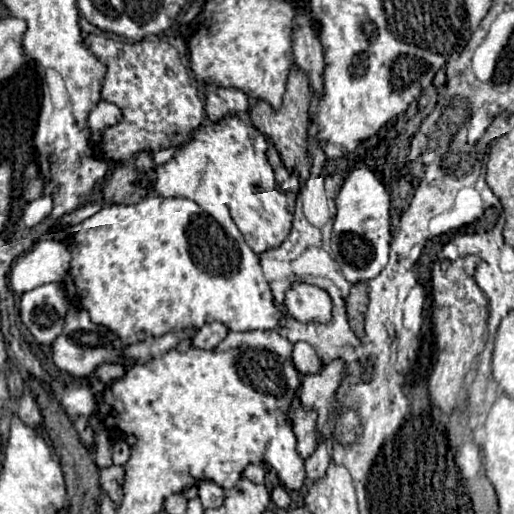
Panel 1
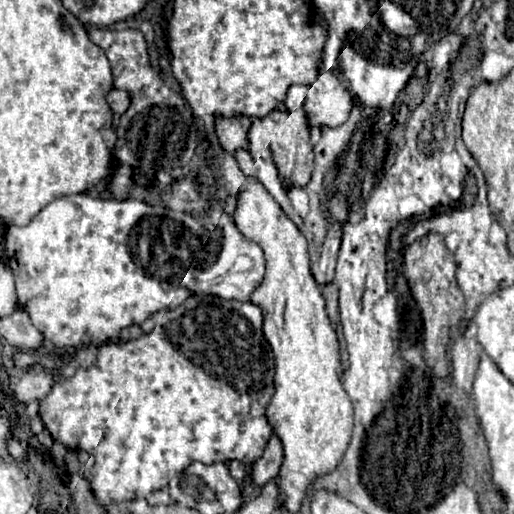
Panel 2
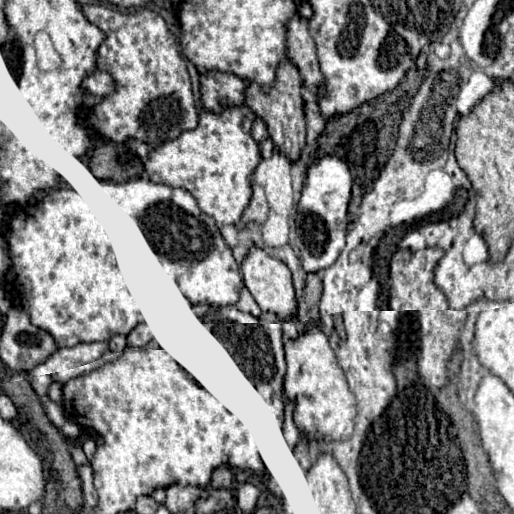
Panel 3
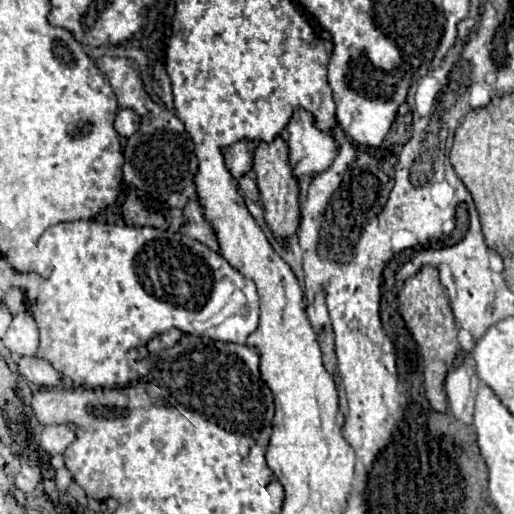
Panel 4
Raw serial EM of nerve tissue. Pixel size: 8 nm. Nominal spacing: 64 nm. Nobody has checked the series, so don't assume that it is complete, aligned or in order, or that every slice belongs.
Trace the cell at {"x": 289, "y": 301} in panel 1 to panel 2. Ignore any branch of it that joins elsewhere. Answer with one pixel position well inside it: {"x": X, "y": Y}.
{"x": 312, "y": 413}

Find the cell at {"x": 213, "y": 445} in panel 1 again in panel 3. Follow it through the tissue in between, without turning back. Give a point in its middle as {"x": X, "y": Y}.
{"x": 167, "y": 415}

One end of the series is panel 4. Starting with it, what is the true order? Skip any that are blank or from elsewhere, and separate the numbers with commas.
4, 2, 3, 1

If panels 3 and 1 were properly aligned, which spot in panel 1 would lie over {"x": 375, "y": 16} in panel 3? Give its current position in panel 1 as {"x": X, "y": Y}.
{"x": 389, "y": 38}

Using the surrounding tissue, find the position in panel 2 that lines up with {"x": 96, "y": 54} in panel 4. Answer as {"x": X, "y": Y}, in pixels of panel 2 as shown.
{"x": 96, "y": 30}

